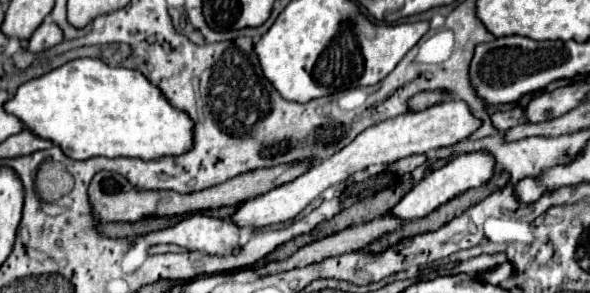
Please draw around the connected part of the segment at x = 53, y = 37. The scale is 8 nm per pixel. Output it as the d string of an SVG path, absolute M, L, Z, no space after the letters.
M44 21L36 31L34 35L30 37L30 43L28 43L28 51L30 53L44 53L46 49L58 45L62 41L62 31L60 27L54 23L54 21Z

